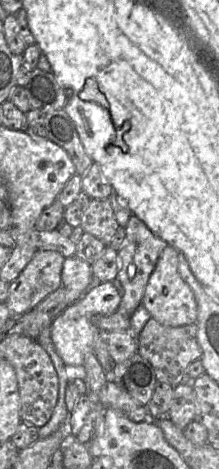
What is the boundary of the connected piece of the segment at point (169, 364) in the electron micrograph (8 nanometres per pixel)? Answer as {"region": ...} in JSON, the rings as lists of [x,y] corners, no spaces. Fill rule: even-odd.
{"region":[[[151,317],[136,338],[137,352],[154,368],[157,381],[164,381],[176,387],[187,380],[186,370],[190,363],[200,359],[202,349],[197,339],[197,324],[166,326]]]}

